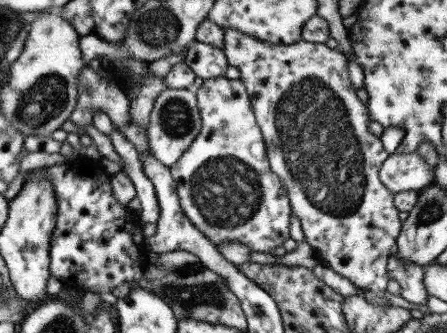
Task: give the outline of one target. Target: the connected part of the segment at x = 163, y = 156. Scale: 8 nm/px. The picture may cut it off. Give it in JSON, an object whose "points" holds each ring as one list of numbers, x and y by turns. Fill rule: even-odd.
{"points":[[190,88,163,90,157,95,153,105,146,136,154,157,165,166,171,167,182,157,201,131,202,120,196,94]]}

